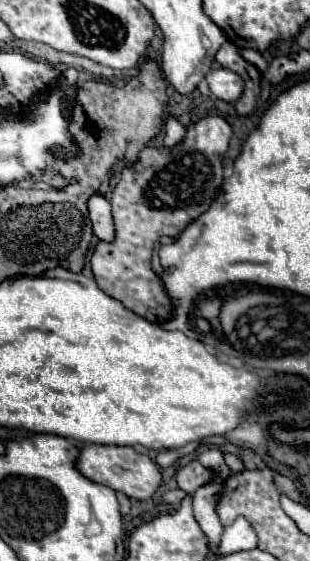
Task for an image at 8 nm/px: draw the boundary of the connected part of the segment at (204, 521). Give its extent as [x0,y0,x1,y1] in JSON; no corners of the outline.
[194,483,224,545]

